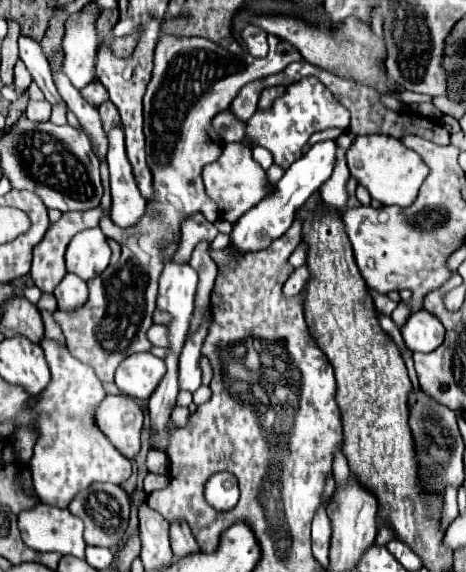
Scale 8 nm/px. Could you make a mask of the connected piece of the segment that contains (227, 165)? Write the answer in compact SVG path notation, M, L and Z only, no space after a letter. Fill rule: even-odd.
M227 143L223 155L215 163L203 169L203 181L205 181L207 195L219 207L219 217L231 223L235 223L243 213L255 207L255 203L259 203L267 193L265 191L265 185L267 185L265 171L253 161L251 149L243 143Z

